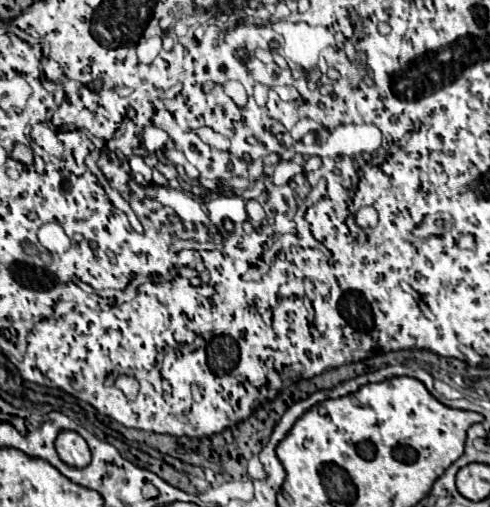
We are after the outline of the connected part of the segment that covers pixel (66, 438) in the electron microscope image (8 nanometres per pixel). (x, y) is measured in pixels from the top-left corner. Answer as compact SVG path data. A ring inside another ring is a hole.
M60 431L56 437L56 451L60 459L72 467L86 467L90 463L88 443L76 431Z

